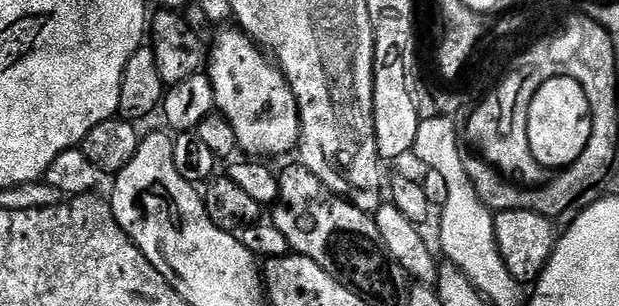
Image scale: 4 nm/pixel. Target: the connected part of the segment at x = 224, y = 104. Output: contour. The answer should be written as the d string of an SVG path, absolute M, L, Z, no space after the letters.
M224 26L215 33L206 56L206 75L212 80L214 98L219 115L234 126L234 138L240 143L239 151L252 158L284 156L300 142L300 111L294 90L280 69L280 65L255 40L251 40L239 27Z

